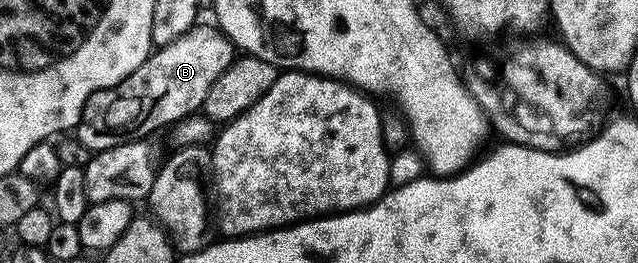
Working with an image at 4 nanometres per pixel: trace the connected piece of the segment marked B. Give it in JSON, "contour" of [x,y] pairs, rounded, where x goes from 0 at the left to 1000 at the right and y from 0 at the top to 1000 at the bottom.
{"contour":[[[334,91],[306,95],[292,129],[281,137],[281,152],[241,186],[227,240],[212,259],[205,289],[199,289],[180,331],[176,361],[179,373],[172,388],[172,346],[157,342],[143,361],[127,430],[127,464],[118,487],[118,521],[141,578],[190,555],[194,540],[232,529],[232,510],[240,510],[257,479],[270,483],[288,449],[307,437],[320,407],[324,350],[331,350],[331,319],[337,319],[342,289],[364,247],[367,224],[368,163],[359,133]]]}

